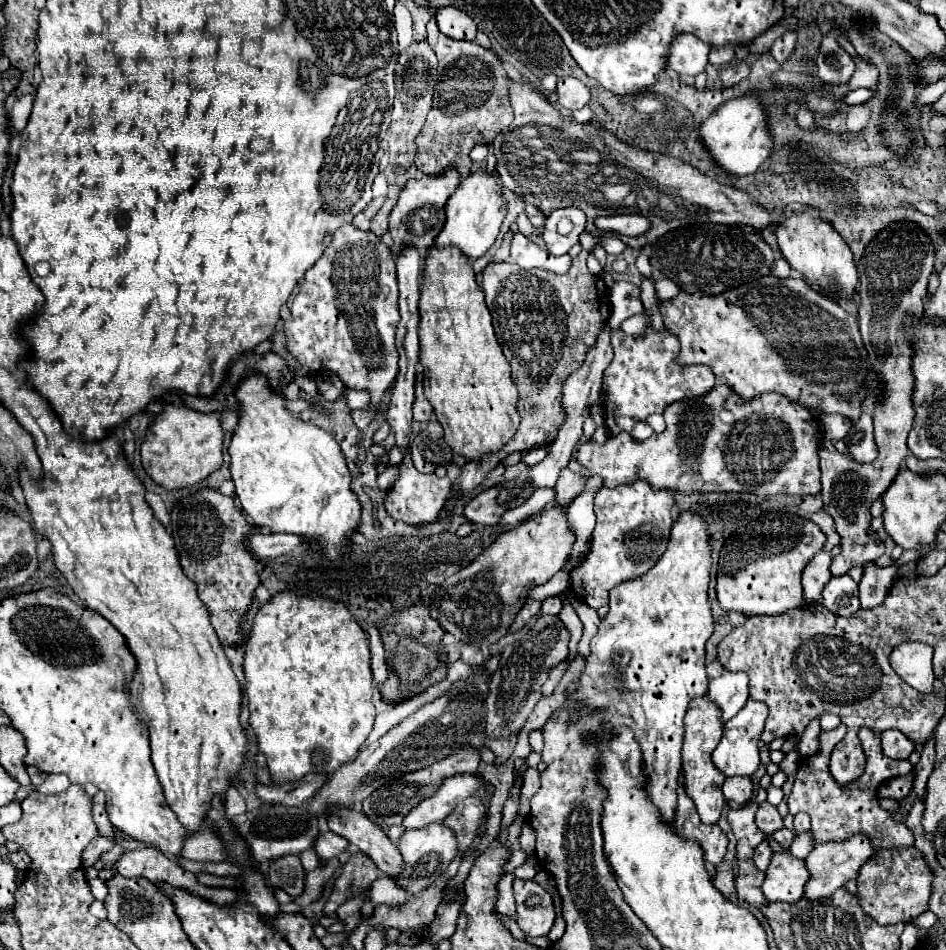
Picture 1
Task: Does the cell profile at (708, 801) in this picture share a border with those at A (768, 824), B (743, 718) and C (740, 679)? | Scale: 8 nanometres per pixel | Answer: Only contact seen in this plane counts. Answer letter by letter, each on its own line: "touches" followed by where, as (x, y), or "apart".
A: apart
B: touches (714, 749)
C: touches (717, 706)

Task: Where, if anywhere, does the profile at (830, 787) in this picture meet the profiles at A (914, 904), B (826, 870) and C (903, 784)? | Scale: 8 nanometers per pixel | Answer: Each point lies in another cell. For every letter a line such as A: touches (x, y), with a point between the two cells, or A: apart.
A: touches (894, 848)
B: touches (850, 836)
C: touches (888, 779)

